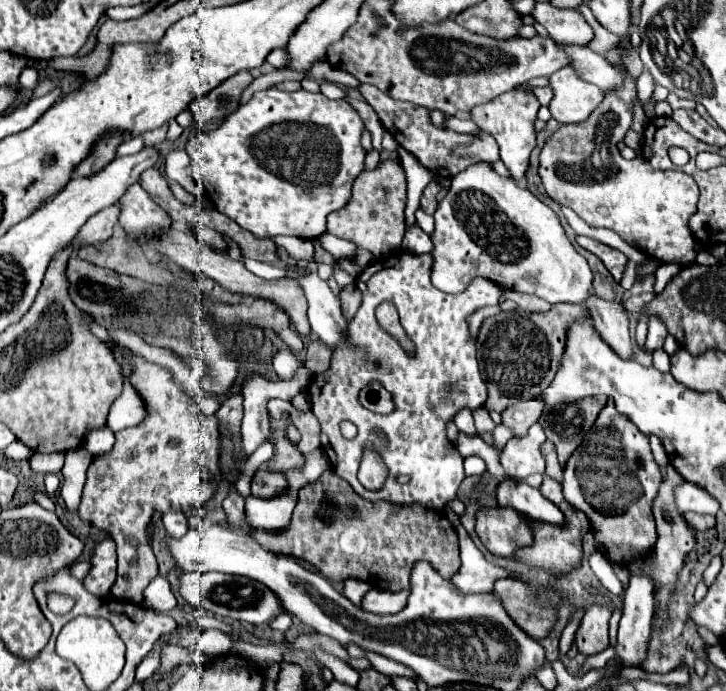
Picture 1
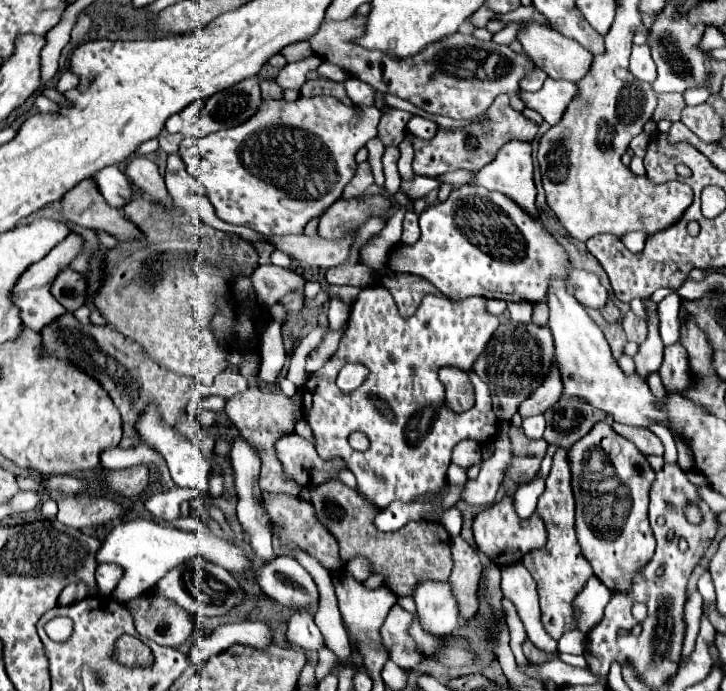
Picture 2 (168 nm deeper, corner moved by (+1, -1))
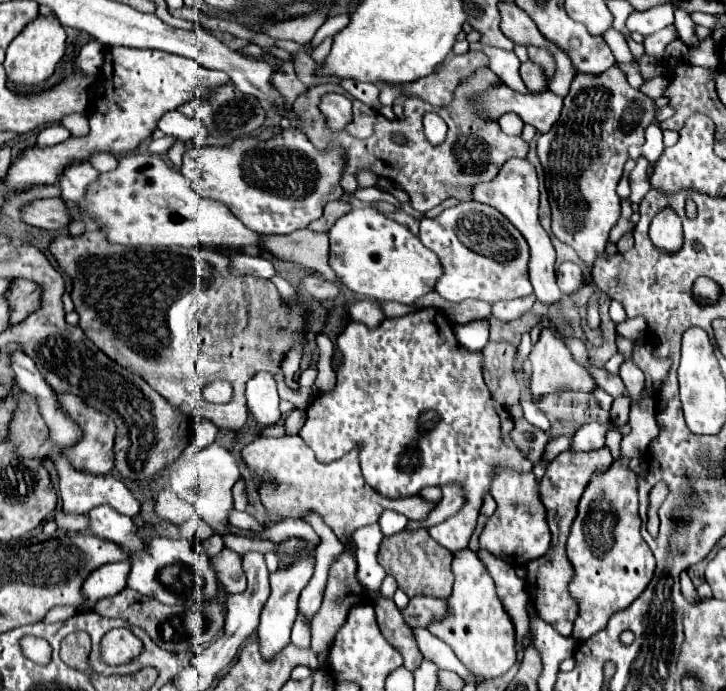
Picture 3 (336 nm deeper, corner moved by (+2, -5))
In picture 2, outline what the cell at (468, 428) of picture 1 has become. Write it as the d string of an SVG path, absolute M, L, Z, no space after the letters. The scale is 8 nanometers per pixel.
M473 438L461 440L453 448L453 462L463 468L469 468L471 464L479 464L481 462L481 444Z

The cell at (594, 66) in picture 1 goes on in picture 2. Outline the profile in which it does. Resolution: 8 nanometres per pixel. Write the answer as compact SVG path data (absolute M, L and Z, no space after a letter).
M525 22L525 28L517 34L517 38L523 44L525 54L529 54L529 58L539 62L539 68L557 80L569 80L569 82L579 82L589 70L591 70L591 62L593 62L593 54L589 50L585 50L581 44L577 44L575 40L565 38L563 34L559 34L557 30L551 28L543 28L541 24L531 24Z

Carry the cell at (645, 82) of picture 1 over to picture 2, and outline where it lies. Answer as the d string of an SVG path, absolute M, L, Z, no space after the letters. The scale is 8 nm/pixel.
M643 44L643 46L633 46L633 52L631 52L631 60L629 60L629 70L635 78L643 80L643 82L653 82L657 72L655 72L655 62L651 60L651 52L649 52L649 46Z

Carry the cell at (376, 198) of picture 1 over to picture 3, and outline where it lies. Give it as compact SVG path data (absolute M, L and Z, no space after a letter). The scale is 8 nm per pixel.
M308 228L276 236L260 236L258 248L264 252L270 252L276 258L296 262L304 268L316 270L320 276L330 282L336 282L336 274L328 266L328 234L316 234Z

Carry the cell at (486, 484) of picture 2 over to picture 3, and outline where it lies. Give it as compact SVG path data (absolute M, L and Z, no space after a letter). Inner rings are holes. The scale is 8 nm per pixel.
M298 434L284 438L258 438L242 448L242 458L262 478L258 492L264 508L276 522L288 518L304 518L306 512L316 512L324 520L324 524L332 528L332 532L342 544L346 544L348 536L354 534L358 528L376 524L384 510L400 512L408 520L420 520L428 516L428 510L432 506L436 506L432 502L424 502L420 496L390 500L376 494L366 484L360 472L356 452L350 452L336 462L322 464L314 458L312 450L304 444L304 440ZM266 476L274 476L276 482L266 482Z

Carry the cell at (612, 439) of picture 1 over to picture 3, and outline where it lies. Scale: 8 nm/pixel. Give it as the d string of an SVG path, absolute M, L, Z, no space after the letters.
M644 390L638 401L631 402L629 424L631 432L622 438L622 454L608 472L592 478L578 504L578 516L572 524L566 554L574 568L570 582L570 594L578 602L580 614L574 624L576 642L588 640L602 630L610 616L632 604L648 586L654 574L654 556L644 538L640 536L640 516L636 498L636 474L628 468L630 458L646 450L648 442L656 438L658 426L655 420L655 399L645 396Z

